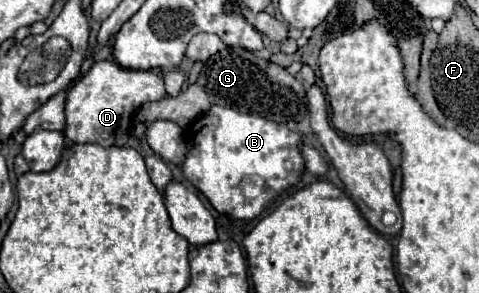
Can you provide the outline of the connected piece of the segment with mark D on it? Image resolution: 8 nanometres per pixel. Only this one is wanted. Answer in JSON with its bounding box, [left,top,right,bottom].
[64,62,166,146]

